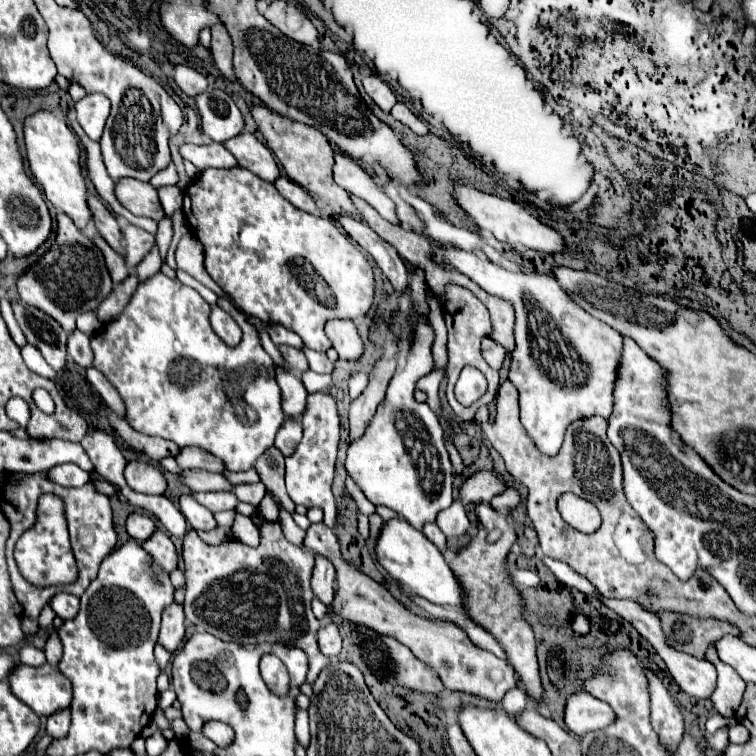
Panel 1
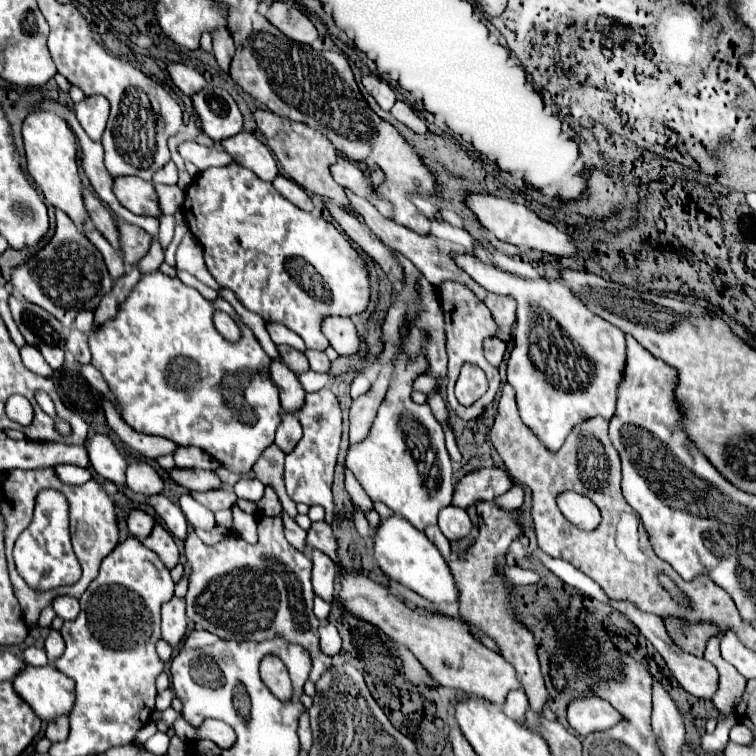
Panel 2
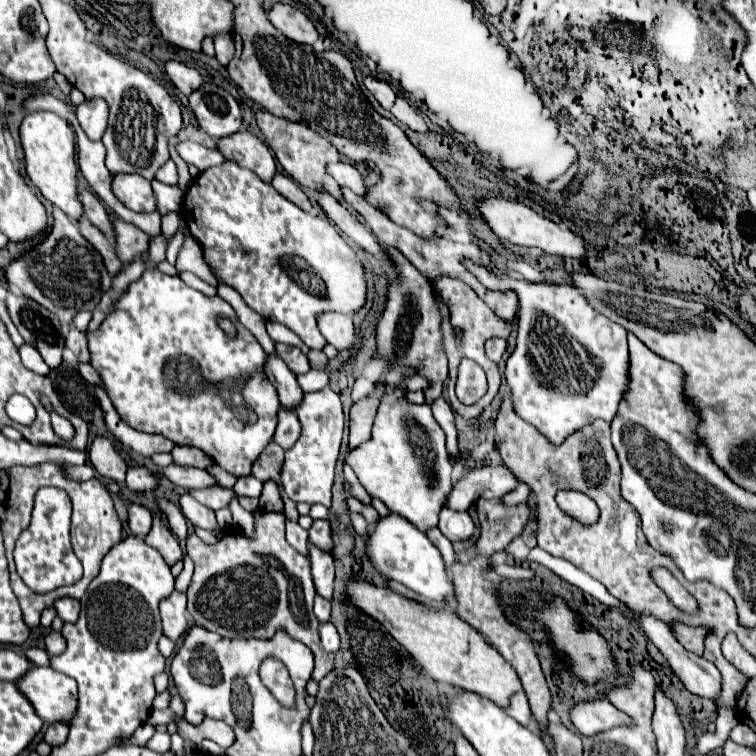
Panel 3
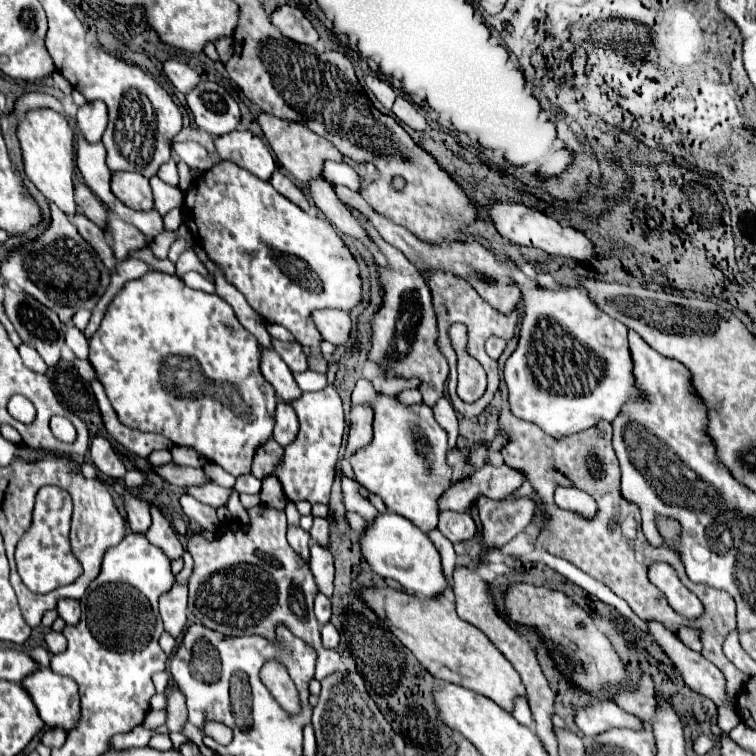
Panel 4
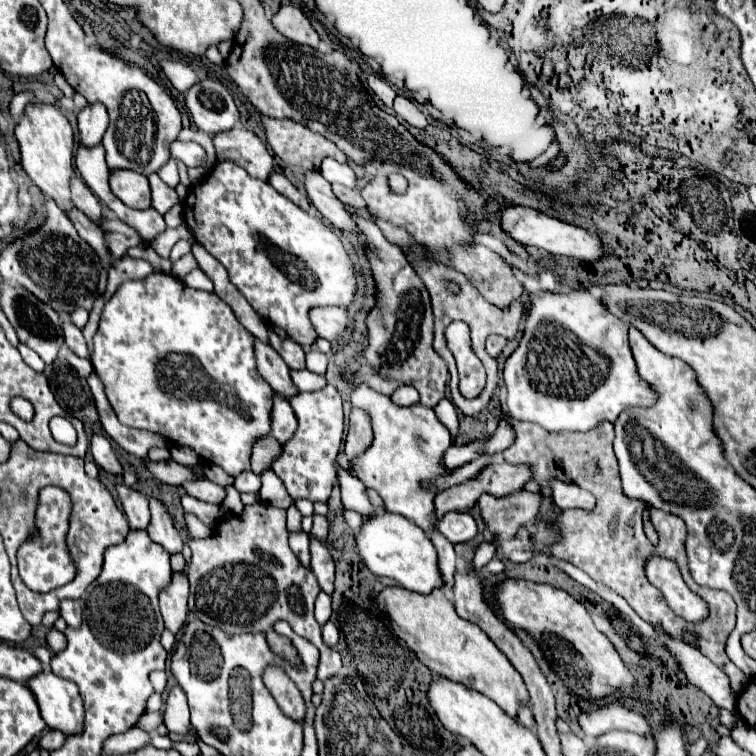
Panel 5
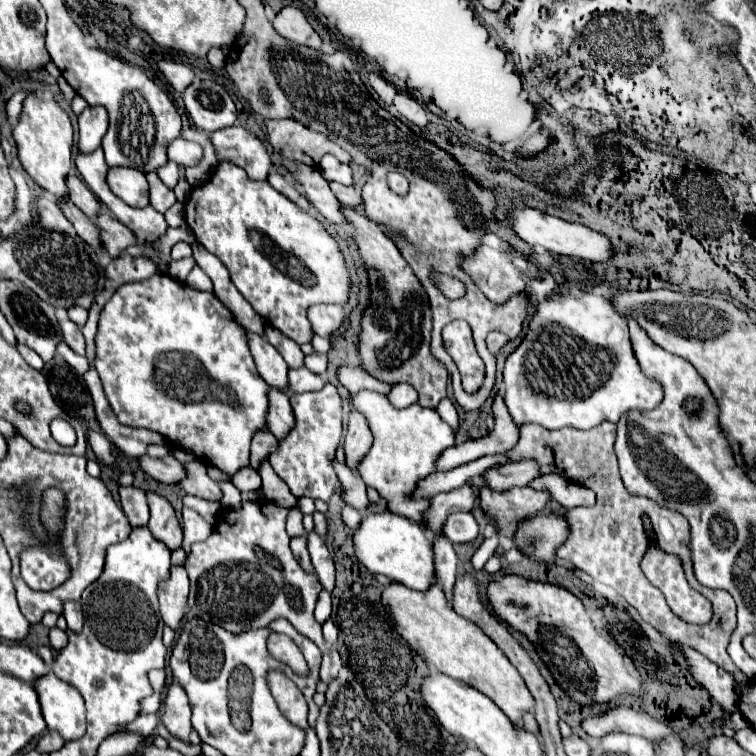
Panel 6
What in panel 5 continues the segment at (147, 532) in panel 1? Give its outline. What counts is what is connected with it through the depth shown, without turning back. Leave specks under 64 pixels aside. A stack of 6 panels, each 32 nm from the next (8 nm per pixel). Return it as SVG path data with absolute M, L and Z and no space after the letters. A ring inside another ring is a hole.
M124 484L116 486L116 492L122 500L130 530L146 530L150 524L150 510L148 510L148 500L144 494L130 490Z

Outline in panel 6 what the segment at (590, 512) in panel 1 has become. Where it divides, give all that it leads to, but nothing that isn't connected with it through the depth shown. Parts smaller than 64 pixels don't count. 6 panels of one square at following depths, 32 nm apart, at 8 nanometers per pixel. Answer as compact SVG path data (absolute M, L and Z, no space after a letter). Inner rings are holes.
M548 474L542 478L536 478L529 484L534 490L544 490L548 488L548 492L552 494L552 500L556 500L560 506L564 508L576 508L576 506L594 506L596 496L592 490L568 482L556 474Z

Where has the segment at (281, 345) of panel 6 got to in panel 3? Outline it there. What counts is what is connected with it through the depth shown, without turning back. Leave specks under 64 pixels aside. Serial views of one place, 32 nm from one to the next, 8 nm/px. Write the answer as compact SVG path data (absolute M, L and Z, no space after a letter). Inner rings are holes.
M276 344L276 354L286 362L286 366L294 372L294 374L304 374L310 370L310 362L308 358L294 346L288 344Z

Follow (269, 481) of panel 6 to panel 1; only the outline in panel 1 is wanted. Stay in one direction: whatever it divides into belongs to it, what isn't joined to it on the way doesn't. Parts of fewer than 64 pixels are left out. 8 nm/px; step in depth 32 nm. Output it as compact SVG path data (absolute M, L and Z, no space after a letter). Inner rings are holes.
M270 492L264 496L264 500L260 504L260 512L264 514L264 520L268 524L272 524L272 522L278 520L278 504L276 504L276 498Z

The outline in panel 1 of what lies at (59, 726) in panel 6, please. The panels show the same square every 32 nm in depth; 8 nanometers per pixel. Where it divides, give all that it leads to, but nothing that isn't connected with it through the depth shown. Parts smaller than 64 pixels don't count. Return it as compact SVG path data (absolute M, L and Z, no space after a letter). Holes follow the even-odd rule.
M18 662L8 676L8 684L12 694L28 704L38 716L52 716L56 708L66 708L72 702L68 678L50 664L32 668Z

